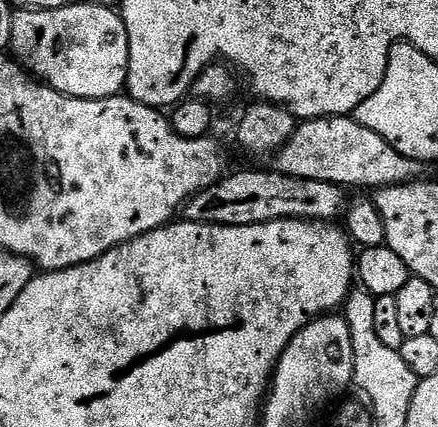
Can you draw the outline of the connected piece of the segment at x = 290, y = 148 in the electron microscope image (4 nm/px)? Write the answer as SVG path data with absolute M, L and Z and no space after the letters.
M329 117L301 122L287 143L279 148L274 164L282 175L335 183L341 188L381 187L406 183L417 178L421 164L395 151L378 133L366 129L352 117Z

